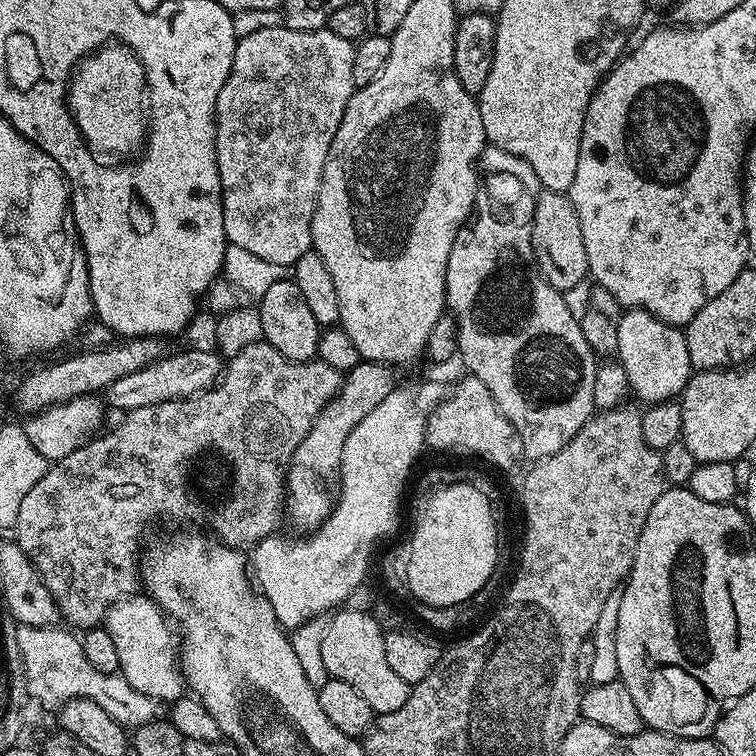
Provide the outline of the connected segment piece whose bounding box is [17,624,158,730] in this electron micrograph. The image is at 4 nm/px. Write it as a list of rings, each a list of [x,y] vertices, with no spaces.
[[[22,624],[19,625],[17,636],[18,647],[26,666],[26,676],[29,678],[29,694],[37,705],[45,704],[52,710],[59,710],[63,704],[68,704],[71,700],[98,702],[98,706],[102,706],[102,710],[106,710],[106,714],[110,714],[112,720],[132,730],[140,724],[157,719],[157,701],[134,691],[130,682],[126,682],[126,678],[119,672],[102,674],[94,670],[94,666],[86,662],[80,636],[73,634],[67,627],[39,628]]]

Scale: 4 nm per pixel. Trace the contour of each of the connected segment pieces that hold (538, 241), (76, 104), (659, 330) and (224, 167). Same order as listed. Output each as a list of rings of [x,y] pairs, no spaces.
[[[541,190],[534,202],[532,219],[532,249],[536,264],[550,286],[561,290],[576,288],[589,275],[586,262],[586,246],[582,243],[582,226],[578,224],[578,214],[574,206],[562,192]]]
[[[116,42],[111,46],[105,46],[102,48],[97,48],[95,52],[84,57],[79,64],[76,65],[76,71],[73,72],[71,80],[68,81],[68,108],[72,111],[72,117],[74,122],[78,126],[78,130],[83,134],[85,142],[88,143],[88,147],[92,149],[93,153],[101,154],[100,152],[105,152],[108,156],[116,156],[112,158],[128,158],[128,156],[133,152],[133,154],[139,153],[141,151],[142,145],[146,140],[146,133],[150,127],[150,116],[146,111],[146,93],[148,91],[148,80],[144,76],[144,63],[136,57],[135,52],[131,48]]]
[[[630,308],[619,313],[616,320],[618,350],[616,356],[626,370],[628,387],[633,397],[645,400],[645,405],[675,401],[684,391],[686,382],[694,371],[690,350],[684,332],[677,325],[667,324],[641,308]]]
[[[283,26],[277,28],[260,28],[249,36],[241,35],[236,42],[234,62],[230,66],[230,74],[218,94],[216,103],[216,161],[218,174],[222,182],[222,218],[224,219],[224,234],[227,243],[242,246],[260,258],[262,262],[275,266],[277,269],[287,269],[298,262],[302,254],[312,248],[312,219],[314,206],[318,198],[318,186],[322,182],[322,170],[326,166],[326,158],[330,154],[330,142],[334,142],[334,134],[338,134],[338,126],[344,117],[346,106],[354,91],[354,54],[356,44],[346,38],[340,38],[328,27],[319,28],[313,32],[299,32]]]

